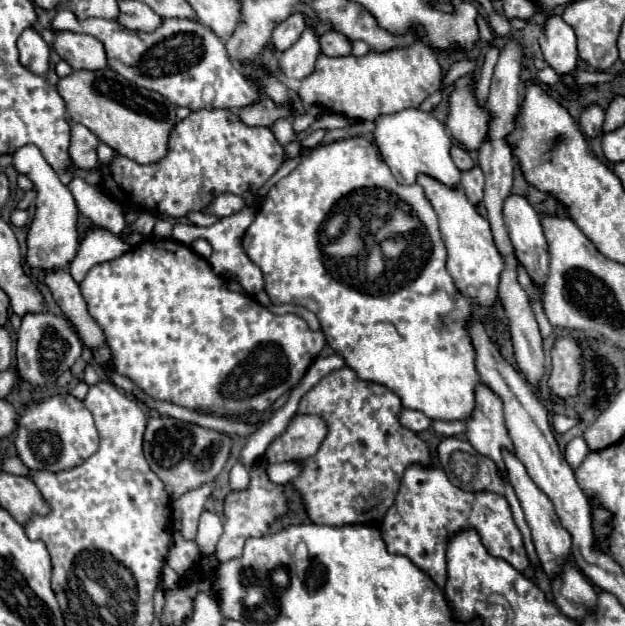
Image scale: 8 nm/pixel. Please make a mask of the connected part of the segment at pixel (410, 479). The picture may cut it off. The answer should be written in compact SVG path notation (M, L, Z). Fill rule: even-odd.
M410 465L402 477L400 491L394 505L388 509L380 533L390 553L406 555L418 569L428 573L438 587L446 581L446 543L448 537L460 529L474 527L482 537L486 549L500 559L506 559L514 569L526 571L530 561L524 551L522 535L512 519L508 501L498 493L466 493L450 483L440 467L426 469L422 465Z

